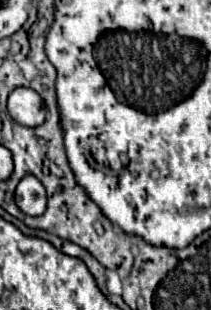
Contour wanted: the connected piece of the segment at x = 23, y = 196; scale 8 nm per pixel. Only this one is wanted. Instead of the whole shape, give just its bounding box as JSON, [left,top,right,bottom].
[16,175,46,215]

